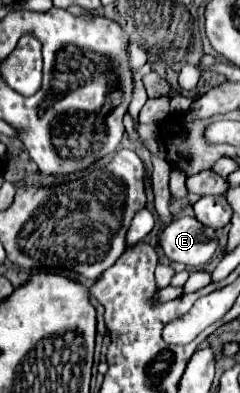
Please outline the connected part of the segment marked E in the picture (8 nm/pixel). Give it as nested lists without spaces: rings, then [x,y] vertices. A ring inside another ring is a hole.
[[[180,216],[162,230],[160,248],[168,260],[200,268],[218,250],[218,238],[212,228],[202,226],[194,216]]]

